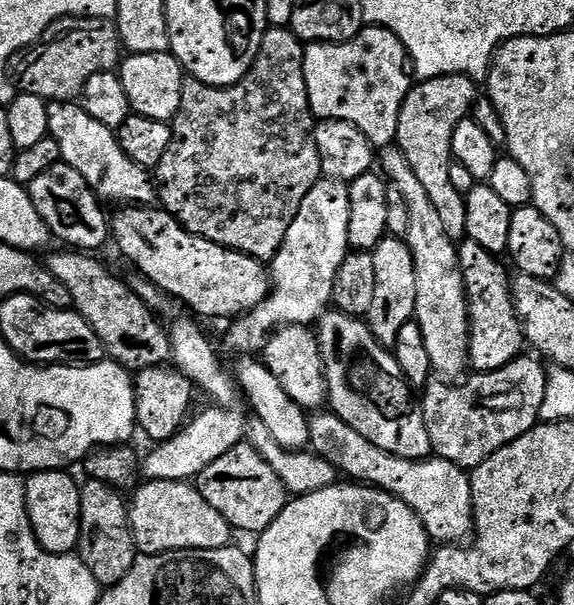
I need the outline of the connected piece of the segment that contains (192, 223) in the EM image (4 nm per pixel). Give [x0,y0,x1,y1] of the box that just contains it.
[156,26,323,260]

